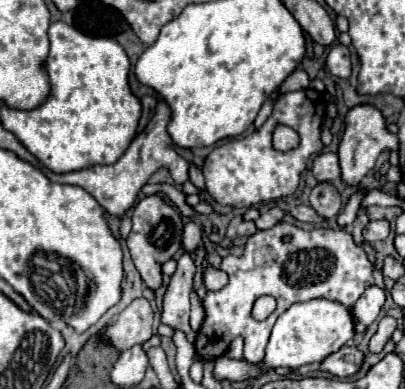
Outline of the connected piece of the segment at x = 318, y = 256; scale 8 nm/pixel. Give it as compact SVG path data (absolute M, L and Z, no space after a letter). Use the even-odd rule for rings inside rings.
M280 221L272 229L256 231L248 237L242 257L234 261L222 259L222 271L228 273L228 285L216 293L206 295L206 321L196 337L196 353L204 359L216 359L224 355L234 337L244 339L244 361L258 365L264 361L270 331L278 315L282 315L292 303L326 297L340 301L346 307L354 307L358 297L374 283L372 263L368 253L358 247L346 229L310 229L304 231L292 223ZM290 235L292 241L284 243L282 237ZM260 295L272 295L278 301L276 311L266 321L254 321L250 311L252 303Z

